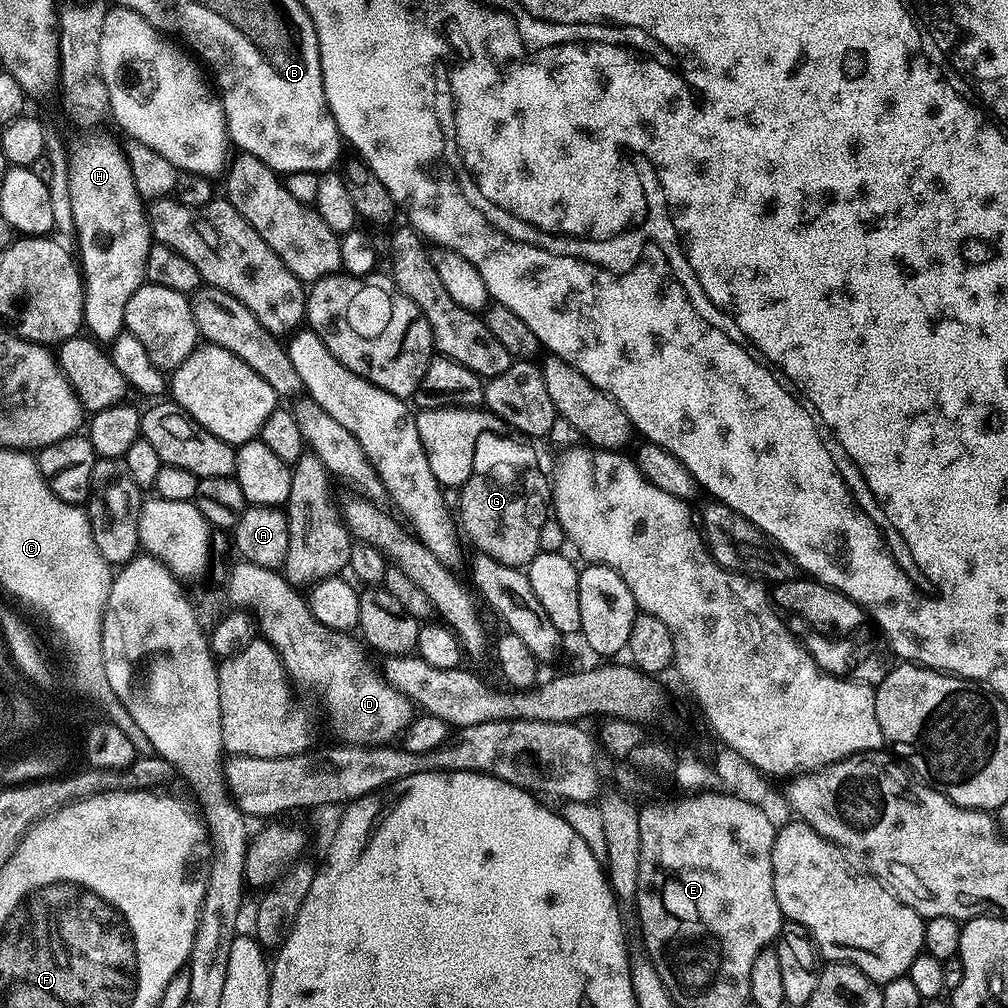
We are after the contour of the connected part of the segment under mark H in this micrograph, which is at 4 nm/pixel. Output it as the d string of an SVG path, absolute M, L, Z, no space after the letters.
M104 140L101 144L92 144L89 148L84 148L80 153L73 155L70 160L71 174L69 176L70 203L73 206L73 220L76 223L76 243L78 245L78 264L82 269L82 279L84 282L84 328L97 341L112 342L125 331L124 315L126 314L126 302L130 302L130 298L134 294L134 290L138 290L141 284L145 283L144 267L146 266L146 254L152 249L154 243L152 231L148 229L148 216L146 213L145 201L138 194L138 190L134 186L134 174L130 174L128 160L124 157L124 149L119 143L111 144L110 141Z

